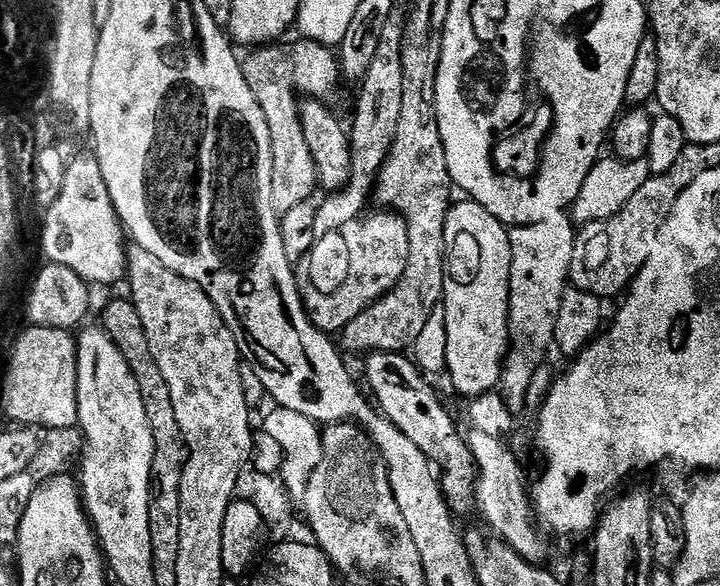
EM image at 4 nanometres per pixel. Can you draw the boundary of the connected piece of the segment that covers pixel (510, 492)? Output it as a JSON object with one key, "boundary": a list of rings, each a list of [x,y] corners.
{"boundary":[[[475,430],[469,433],[466,441],[478,473],[475,511],[480,512],[481,518],[492,527],[490,532],[493,537],[504,540],[524,560],[540,562],[544,556],[544,544],[536,537],[537,525],[530,511],[530,492],[526,484],[524,488],[524,472],[520,469],[515,454],[504,445],[505,441],[497,436]]]}

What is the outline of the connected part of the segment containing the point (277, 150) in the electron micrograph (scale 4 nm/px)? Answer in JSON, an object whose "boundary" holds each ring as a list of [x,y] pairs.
{"boundary":[[[298,40],[298,43],[284,48],[267,47],[255,49],[241,63],[243,78],[250,86],[255,100],[262,106],[270,128],[272,174],[272,205],[281,211],[296,208],[307,203],[317,191],[316,167],[310,158],[302,134],[300,111],[296,92],[309,99],[327,99],[340,83],[341,73],[337,55],[327,46],[312,41]]]}

